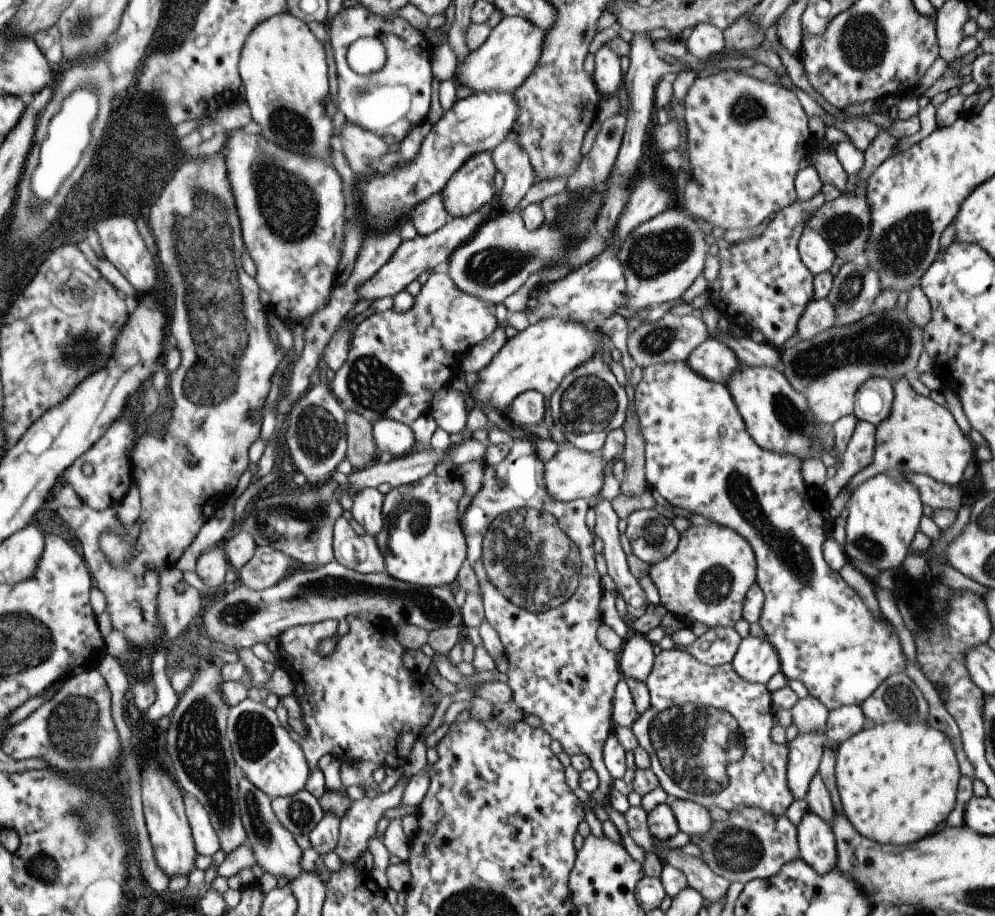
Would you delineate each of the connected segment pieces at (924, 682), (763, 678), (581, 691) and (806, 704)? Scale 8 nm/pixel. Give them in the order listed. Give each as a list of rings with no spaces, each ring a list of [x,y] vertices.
[[[906,660],[904,673],[915,683],[915,686],[921,691],[921,694],[926,698],[928,704],[928,717],[926,723],[935,730],[941,731],[949,739],[953,752],[955,753],[960,776],[969,778],[972,782],[974,778],[973,765],[967,760],[962,744],[960,741],[960,732],[953,717],[945,710],[944,704],[934,689],[932,682],[929,682],[920,668],[914,666]]]
[[[749,634],[740,639],[730,665],[739,678],[762,685],[780,670],[775,649],[765,638],[755,638]]]
[[[529,437],[516,438],[510,446],[507,456],[499,464],[495,466],[485,465],[482,472],[482,483],[479,490],[474,494],[470,503],[467,505],[465,512],[460,516],[459,522],[463,533],[463,538],[466,544],[466,561],[469,566],[472,566],[475,573],[478,588],[480,589],[480,600],[484,610],[484,620],[490,627],[495,630],[497,636],[504,648],[503,654],[506,656],[509,669],[507,670],[507,684],[512,692],[512,700],[522,711],[523,716],[533,714],[540,718],[542,729],[550,736],[552,740],[557,740],[561,745],[562,751],[567,755],[584,754],[590,762],[590,768],[597,775],[598,785],[592,793],[588,794],[586,803],[582,804],[584,821],[590,828],[590,834],[600,837],[601,823],[593,814],[593,807],[607,803],[607,796],[612,788],[611,775],[606,771],[602,761],[602,746],[605,739],[613,729],[611,711],[612,698],[614,695],[614,686],[620,679],[620,670],[617,670],[617,658],[615,651],[606,650],[597,639],[595,639],[595,630],[602,624],[599,616],[599,601],[602,593],[601,578],[593,562],[594,558],[594,534],[589,532],[589,528],[585,525],[585,512],[589,508],[589,504],[585,499],[575,499],[572,501],[560,501],[548,495],[545,481],[543,478],[544,464],[537,457],[533,444],[529,441]]]
[[[807,696],[798,699],[789,711],[792,723],[797,728],[797,735],[824,734],[828,710],[816,698]]]

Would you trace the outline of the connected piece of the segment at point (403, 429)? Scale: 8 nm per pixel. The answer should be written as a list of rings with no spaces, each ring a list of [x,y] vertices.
[[[378,418],[372,423],[372,437],[379,452],[402,457],[411,452],[415,439],[408,425],[389,418]]]

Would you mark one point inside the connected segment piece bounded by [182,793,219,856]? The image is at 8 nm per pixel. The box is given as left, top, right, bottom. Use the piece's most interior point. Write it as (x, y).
(205, 842)

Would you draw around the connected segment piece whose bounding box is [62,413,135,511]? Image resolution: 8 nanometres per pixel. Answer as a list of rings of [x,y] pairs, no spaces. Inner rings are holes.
[[[122,413],[118,419],[105,431],[105,434],[97,439],[77,460],[73,461],[63,472],[64,484],[71,484],[75,494],[83,505],[87,505],[96,511],[102,511],[117,503],[127,494],[133,484],[128,450],[133,446],[135,433],[127,415]],[[83,466],[91,468],[91,474],[83,474]]]

